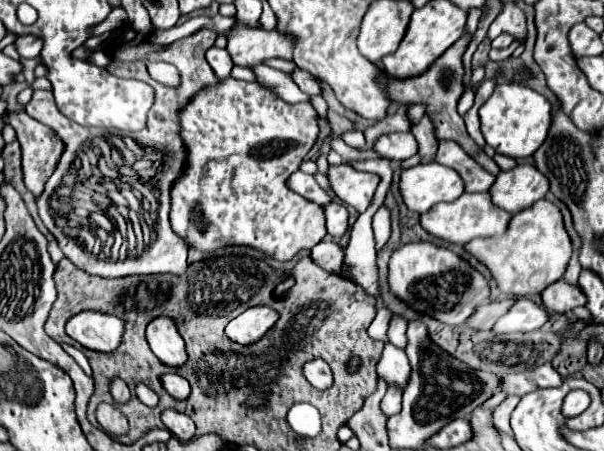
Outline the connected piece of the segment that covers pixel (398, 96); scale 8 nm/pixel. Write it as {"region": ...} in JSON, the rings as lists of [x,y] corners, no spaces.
{"region":[[[466,33],[462,35],[462,39],[458,39],[458,43],[454,43],[454,47],[450,47],[450,51],[446,51],[444,55],[440,55],[432,67],[428,71],[424,71],[422,75],[416,75],[416,77],[408,77],[408,79],[394,79],[390,77],[386,71],[380,75],[380,83],[384,85],[386,89],[386,95],[390,99],[390,103],[396,103],[396,105],[412,105],[412,103],[422,103],[426,105],[426,115],[430,117],[432,125],[434,125],[434,135],[438,141],[442,139],[448,139],[448,141],[456,141],[472,159],[476,159],[482,167],[486,167],[492,175],[498,175],[500,169],[498,165],[474,143],[474,139],[468,135],[466,127],[464,127],[464,121],[462,117],[458,115],[456,111],[456,103],[460,99],[460,95],[464,93],[464,65],[462,65],[462,55],[470,43],[472,35]]]}

